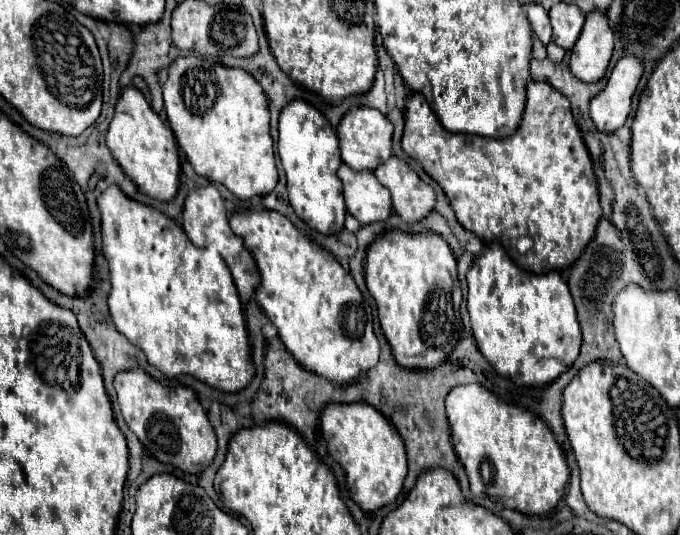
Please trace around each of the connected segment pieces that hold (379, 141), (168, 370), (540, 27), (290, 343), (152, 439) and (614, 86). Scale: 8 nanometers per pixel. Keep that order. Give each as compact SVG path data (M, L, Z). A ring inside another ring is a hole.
M352 106L338 124L342 162L354 170L374 170L378 164L392 156L392 130L394 128L390 120L380 110L368 106Z
M116 184L108 186L96 202L100 210L102 252L112 282L108 308L116 330L142 348L148 362L168 378L190 374L226 392L242 390L252 380L254 366L242 316L242 302L226 262L218 254L190 244L188 236L172 218L152 206L128 198Z
M528 4L526 6L526 14L528 14L528 20L530 20L532 30L536 32L536 36L544 44L548 44L550 42L550 36L552 36L552 26L550 26L548 12L540 4Z
M234 212L228 220L234 234L244 238L244 244L254 256L256 268L260 272L260 286L256 288L254 298L264 314L270 318L270 322L278 328L278 336L288 352L294 356L294 360L306 370L326 376L336 384L346 384L360 374L372 370L380 358L380 344L372 334L372 322L364 314L362 292L358 290L352 274L328 250L298 232L296 226L280 212Z
M140 368L118 372L114 388L124 422L156 460L190 474L200 474L212 464L218 450L216 434L192 388L168 388Z
M620 58L606 82L606 88L590 100L590 118L600 132L612 134L626 122L642 70L644 68L638 58Z

